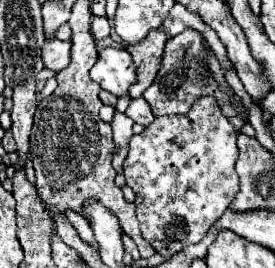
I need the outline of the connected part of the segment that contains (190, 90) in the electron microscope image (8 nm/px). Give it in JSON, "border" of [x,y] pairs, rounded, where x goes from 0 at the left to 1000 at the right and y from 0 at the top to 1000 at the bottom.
{"border":[[[684,101],[655,131],[611,146],[611,160],[596,175],[589,250],[582,250],[560,310],[524,340],[524,369],[545,384],[553,422],[567,437],[589,437],[589,429],[684,422],[698,407],[698,392],[713,384],[713,369],[727,369],[742,354],[785,362],[785,377],[800,384],[800,399],[815,407],[815,422],[829,437],[873,437],[873,444],[902,437],[902,407],[887,399],[880,369],[865,354],[851,354],[844,340],[807,340],[793,302],[771,287],[764,250],[756,250],[756,175],[742,168],[727,116]]]}

